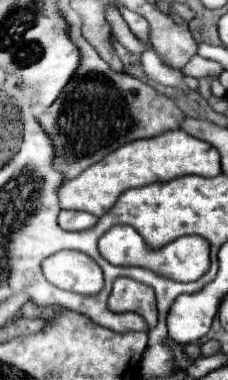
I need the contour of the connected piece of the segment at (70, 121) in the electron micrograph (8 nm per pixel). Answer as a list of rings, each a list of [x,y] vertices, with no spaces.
[[[70,24],[68,30],[82,50],[82,64],[58,100],[38,118],[56,146],[56,166],[66,174],[66,180],[76,178],[82,170],[128,142],[178,130],[186,118],[172,98],[128,74],[114,72],[84,40],[78,24]]]

